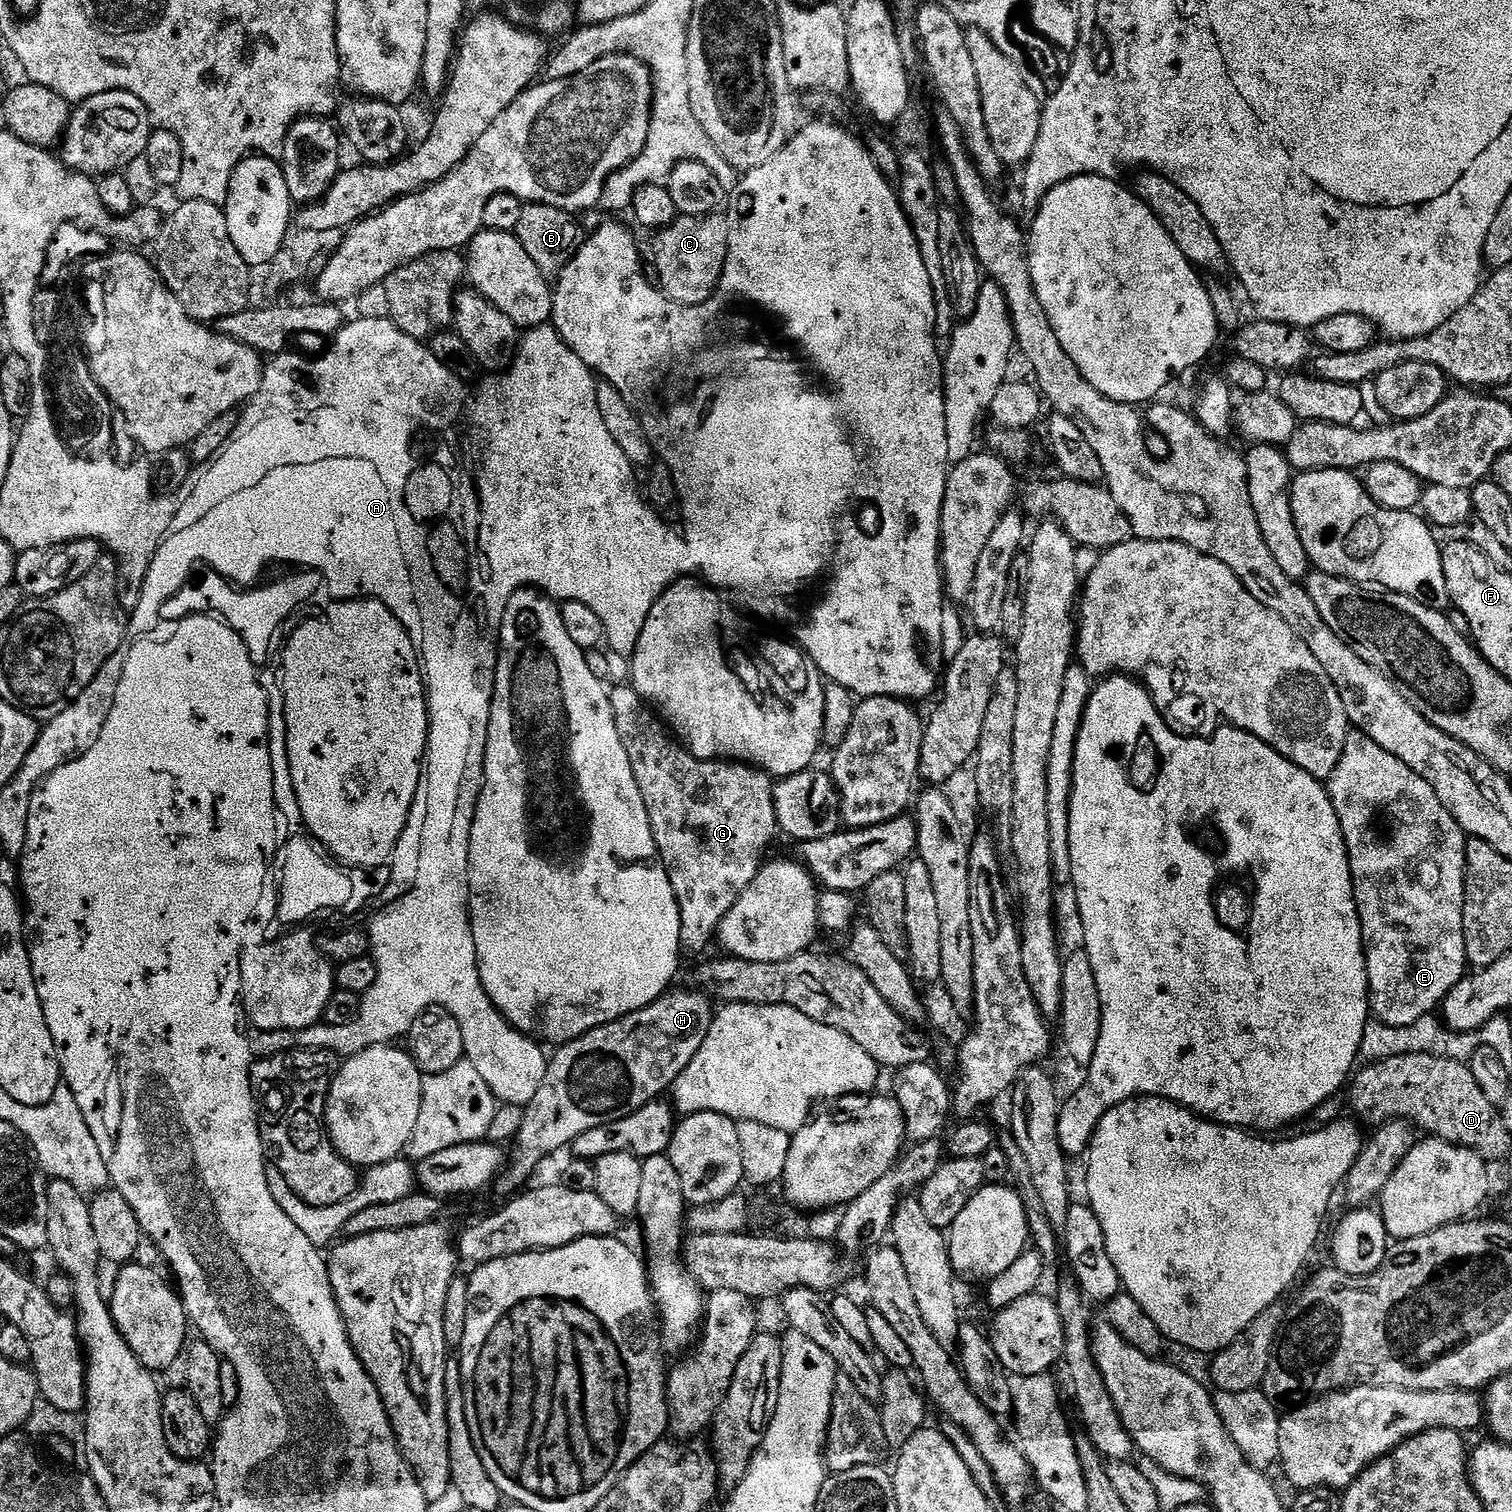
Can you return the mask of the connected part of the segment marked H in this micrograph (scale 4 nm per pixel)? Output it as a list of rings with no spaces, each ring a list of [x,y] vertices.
[[[699,990],[676,991],[669,991],[650,1006],[623,1016],[613,1024],[595,1028],[568,1044],[561,1044],[553,1051],[556,1053],[551,1053],[546,1078],[542,1078],[538,1094],[534,1094],[532,1101],[523,1109],[524,1121],[516,1136],[516,1153],[513,1156],[511,1153],[510,1163],[498,1180],[508,1194],[523,1189],[529,1183],[528,1175],[547,1156],[554,1155],[559,1148],[567,1149],[578,1134],[586,1134],[586,1130],[594,1130],[594,1126],[606,1126],[634,1114],[634,1110],[642,1110],[642,1106],[663,1097],[664,1091],[675,1085],[686,1066],[690,1066],[694,1054],[702,1050],[702,1042],[706,1042],[714,1015],[713,1001],[705,993]]]

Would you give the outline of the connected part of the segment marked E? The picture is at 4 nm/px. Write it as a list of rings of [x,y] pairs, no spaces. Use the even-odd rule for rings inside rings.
[[[1349,731],[1348,741],[1342,750],[1342,758],[1338,762],[1338,766],[1334,766],[1332,775],[1326,781],[1326,787],[1328,797],[1332,800],[1334,810],[1338,814],[1342,834],[1346,838],[1356,905],[1360,915],[1360,925],[1364,931],[1364,947],[1369,953],[1388,952],[1388,984],[1392,987],[1392,992],[1384,992],[1384,972],[1382,969],[1376,968],[1376,966],[1368,969],[1371,1015],[1377,1021],[1392,1027],[1410,1026],[1411,1023],[1418,1022],[1423,1016],[1433,1015],[1450,994],[1450,990],[1454,990],[1456,983],[1464,979],[1466,969],[1469,967],[1466,938],[1464,937],[1464,887],[1466,886],[1464,875],[1466,874],[1466,846],[1469,837],[1460,829],[1460,824],[1450,814],[1450,810],[1446,810],[1442,798],[1438,798],[1438,794],[1434,794],[1434,786],[1430,786],[1430,782],[1426,782],[1426,778],[1422,778],[1417,772],[1410,770],[1410,766],[1406,766],[1406,762],[1402,762],[1398,758],[1394,758],[1394,754],[1382,750],[1382,746],[1378,746],[1378,742],[1371,740],[1365,732]],[[1356,744],[1360,744],[1360,780],[1356,780]],[[1380,824],[1388,824],[1388,840],[1384,840],[1384,836],[1380,836]]]

